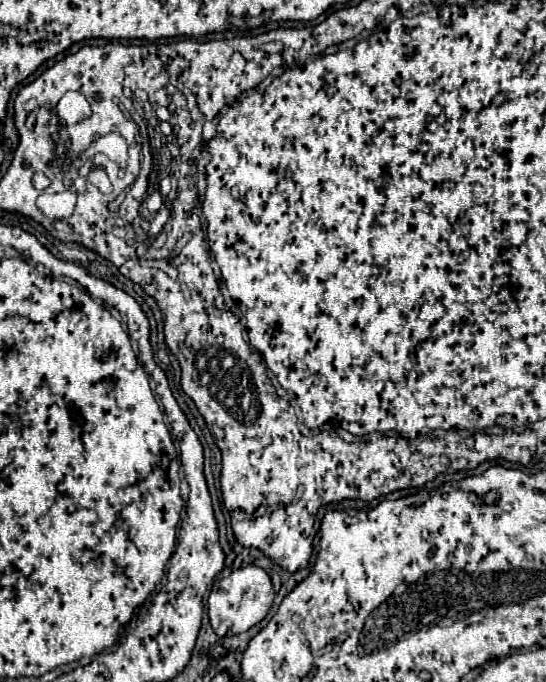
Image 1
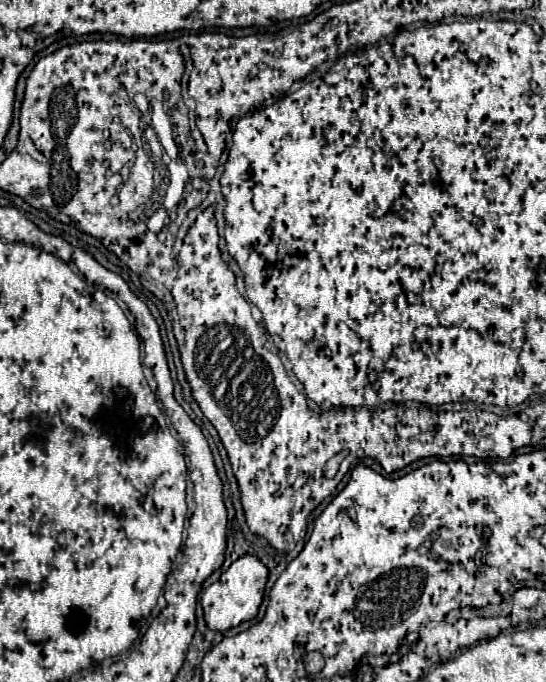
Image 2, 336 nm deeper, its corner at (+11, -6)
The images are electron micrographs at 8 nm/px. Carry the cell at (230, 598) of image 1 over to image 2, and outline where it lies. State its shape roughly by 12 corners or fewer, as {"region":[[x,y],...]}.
{"region":[[254,555],[238,557],[202,593],[210,629],[256,617],[268,579]]}

